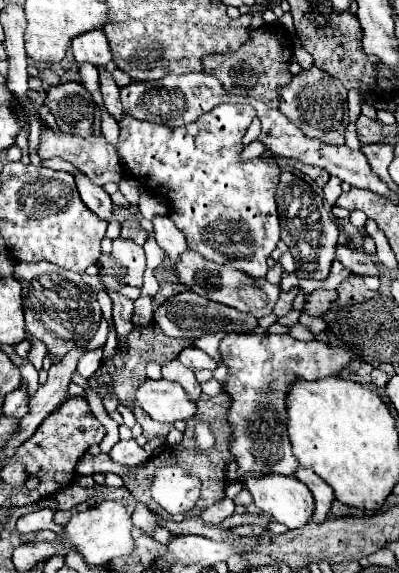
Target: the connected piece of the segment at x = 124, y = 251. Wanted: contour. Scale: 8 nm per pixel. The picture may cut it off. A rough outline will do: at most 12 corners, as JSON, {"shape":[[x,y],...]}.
{"shape":[[118,237],[112,257],[128,269],[124,281],[142,287],[144,249]]}

